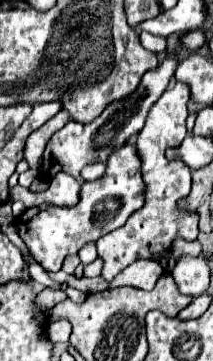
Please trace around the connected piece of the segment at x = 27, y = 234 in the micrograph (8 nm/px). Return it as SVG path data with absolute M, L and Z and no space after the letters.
M129 141L123 149L117 149L107 159L105 175L97 181L83 183L79 189L79 203L73 207L49 205L39 209L29 221L17 219L17 231L25 241L29 253L45 271L59 271L63 259L77 253L85 243L123 227L135 209L143 207L143 175L139 165L139 153L135 143Z

